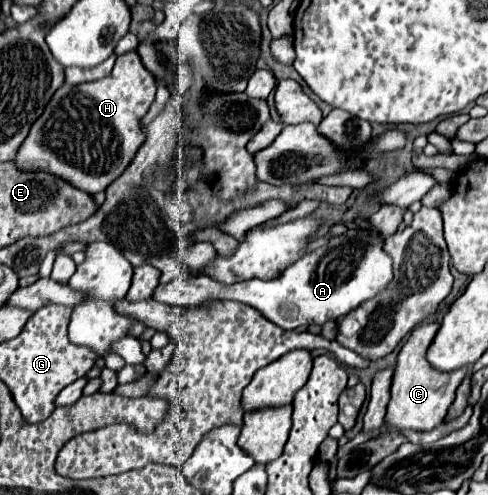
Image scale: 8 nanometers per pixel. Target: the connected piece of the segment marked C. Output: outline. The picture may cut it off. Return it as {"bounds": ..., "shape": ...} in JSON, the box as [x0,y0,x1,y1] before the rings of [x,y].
{"bounds":[385,324,467,432],"shape":[[[439,324],[417,326],[411,332],[409,340],[399,350],[395,372],[393,372],[393,382],[391,382],[391,400],[387,404],[387,414],[385,414],[385,428],[387,430],[431,432],[439,422],[445,420],[447,408],[455,400],[455,390],[457,390],[459,382],[463,380],[467,368],[445,374],[445,372],[437,372],[429,366],[425,352],[427,352],[427,346],[431,344],[437,328],[439,328]]]}

